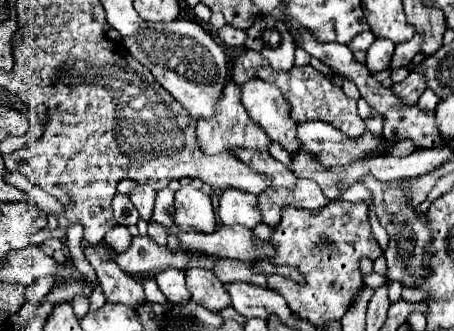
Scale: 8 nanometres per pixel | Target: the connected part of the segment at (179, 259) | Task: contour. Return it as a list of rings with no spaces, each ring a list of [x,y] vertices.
[[[149,236],[133,238],[131,246],[125,252],[113,252],[119,268],[129,274],[145,274],[145,272],[160,272],[168,268],[187,270],[191,266],[213,268],[215,258],[191,258],[183,250],[171,252],[167,246],[157,246]]]

